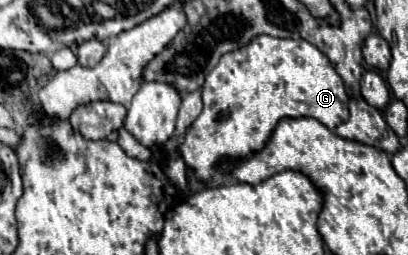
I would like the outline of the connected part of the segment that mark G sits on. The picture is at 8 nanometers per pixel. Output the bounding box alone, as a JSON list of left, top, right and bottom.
[180,37,348,185]

